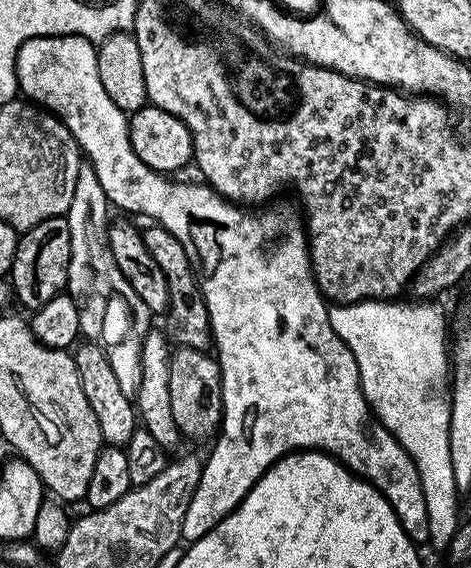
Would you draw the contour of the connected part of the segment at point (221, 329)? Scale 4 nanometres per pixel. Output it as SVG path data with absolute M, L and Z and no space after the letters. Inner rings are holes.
M52 34L27 40L17 53L17 84L28 101L56 114L71 131L82 155L93 164L110 203L121 209L118 211L130 215L146 214L149 220L156 220L179 240L179 244L183 244L199 274L201 270L201 295L205 298L209 326L213 329L215 357L221 365L221 428L212 443L209 459L204 459L195 496L191 496L191 504L187 504L182 539L191 543L207 536L207 532L235 510L249 495L251 487L285 455L320 450L343 463L352 474L370 482L389 501L401 527L414 544L428 543L426 501L419 474L399 440L370 409L361 391L355 356L331 326L327 299L313 279L306 219L302 215L300 218L293 206L274 204L266 205L262 214L256 214L253 211L256 209L222 198L208 184L168 182L164 173L143 164L131 144L130 115L120 110L103 89L97 71L97 46L88 38L78 34Z

